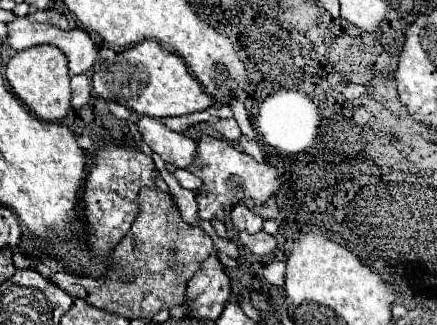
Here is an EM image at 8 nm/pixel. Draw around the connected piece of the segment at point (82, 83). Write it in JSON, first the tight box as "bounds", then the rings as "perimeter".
{"bounds":[72,74,90,108],"perimeter":[[[88,74],[72,76],[72,108],[80,108],[90,100],[90,78]]]}

